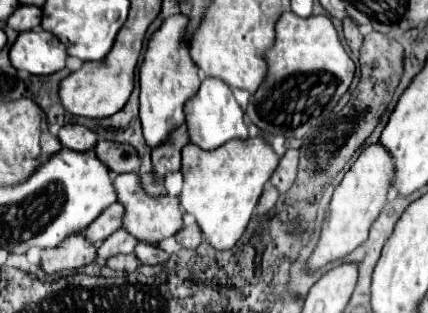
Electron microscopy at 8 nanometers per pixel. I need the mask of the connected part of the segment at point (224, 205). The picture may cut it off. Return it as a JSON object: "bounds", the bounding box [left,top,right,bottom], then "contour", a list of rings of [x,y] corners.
{"bounds":[180,137,280,251],"contour":[[[264,137],[232,139],[212,151],[204,151],[194,143],[188,143],[184,147],[184,187],[180,193],[180,203],[186,213],[192,213],[196,217],[204,237],[212,243],[212,247],[222,251],[236,245],[248,221],[252,219],[262,189],[278,167],[278,161],[280,155],[274,153],[274,149]]]}

